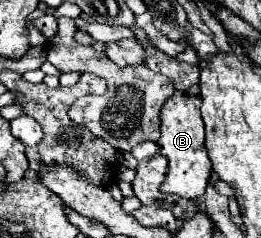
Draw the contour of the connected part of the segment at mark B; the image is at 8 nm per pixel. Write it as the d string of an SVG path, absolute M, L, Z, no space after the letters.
M175 92L169 102L165 102L163 108L163 120L161 120L161 138L157 140L159 152L169 160L165 180L161 184L161 192L165 194L177 194L187 200L201 198L205 192L205 186L211 178L211 160L207 156L205 148L205 126L201 118L201 98L199 96L187 96L183 92Z

